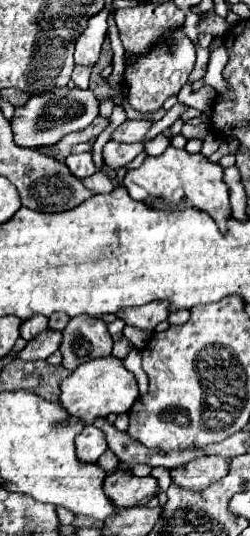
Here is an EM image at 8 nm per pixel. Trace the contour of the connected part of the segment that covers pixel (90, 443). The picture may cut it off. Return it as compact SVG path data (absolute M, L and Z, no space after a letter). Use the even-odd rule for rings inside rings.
M84 426L84 430L78 434L76 438L76 452L78 452L78 460L92 464L100 458L100 454L106 452L106 438L104 432L98 430L96 426Z

